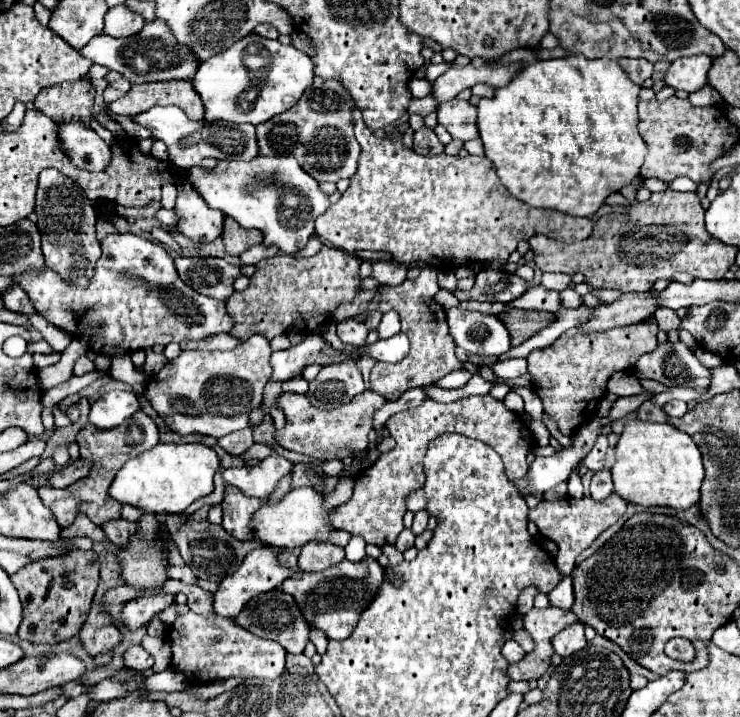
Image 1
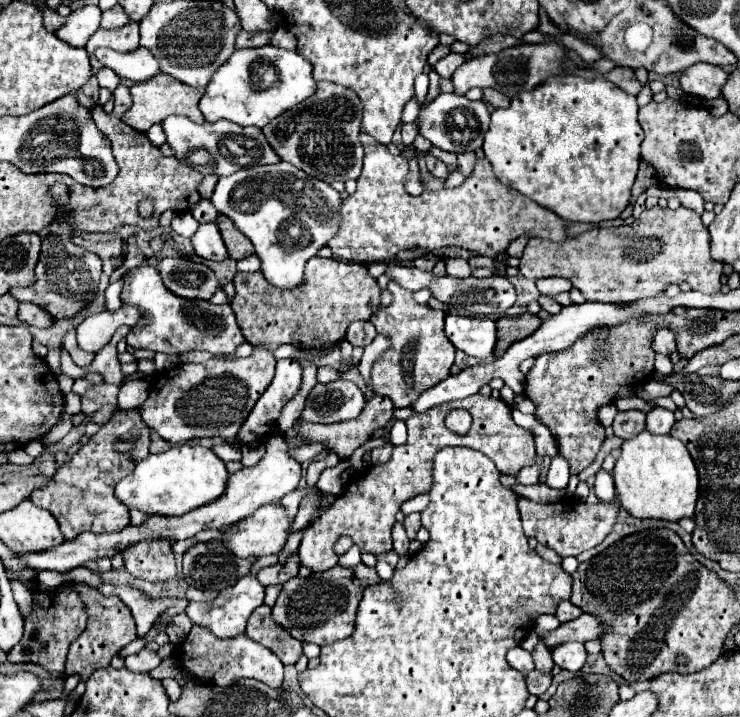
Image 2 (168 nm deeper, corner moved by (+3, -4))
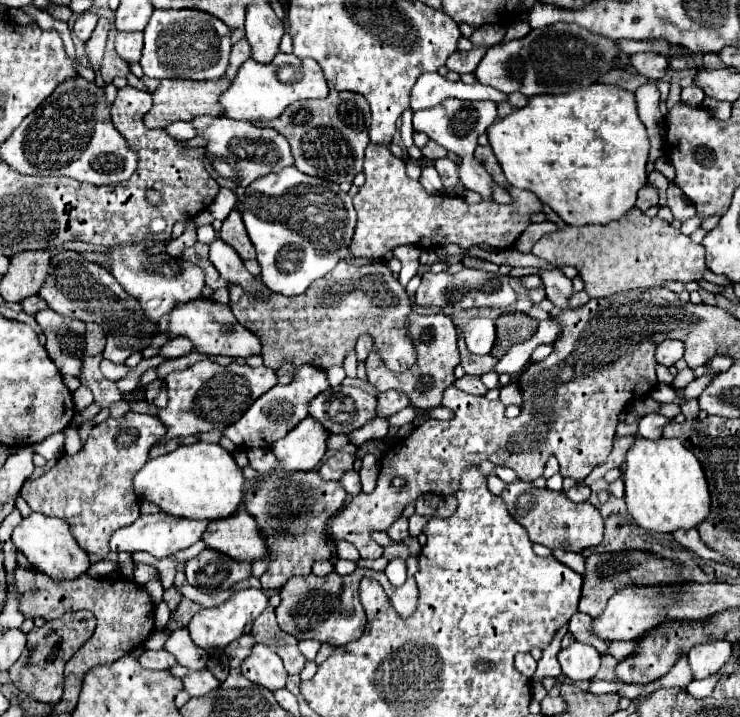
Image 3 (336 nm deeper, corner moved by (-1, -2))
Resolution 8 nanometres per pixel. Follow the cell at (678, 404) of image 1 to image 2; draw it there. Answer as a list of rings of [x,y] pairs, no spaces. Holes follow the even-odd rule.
[[[652,408],[646,414],[646,430],[650,434],[668,434],[674,422],[676,422],[674,414],[666,408]]]

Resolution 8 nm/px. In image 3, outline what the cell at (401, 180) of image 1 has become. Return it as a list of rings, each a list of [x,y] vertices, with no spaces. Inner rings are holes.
[[[370,142],[366,146],[364,162],[366,182],[354,196],[354,208],[358,212],[356,230],[348,246],[354,258],[386,258],[396,246],[402,244],[458,244],[460,248],[470,246],[490,246],[508,248],[530,224],[530,216],[542,212],[542,200],[514,186],[508,186],[512,196],[510,204],[498,204],[494,200],[482,200],[470,204],[460,196],[448,194],[428,194],[420,182],[410,180],[404,170],[404,160],[396,158],[388,146]],[[438,232],[438,236],[434,236]]]

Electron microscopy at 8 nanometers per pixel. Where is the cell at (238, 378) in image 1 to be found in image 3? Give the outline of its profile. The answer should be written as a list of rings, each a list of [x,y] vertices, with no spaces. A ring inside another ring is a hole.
[[[202,360],[186,370],[176,370],[168,374],[168,404],[166,408],[158,408],[156,418],[166,426],[166,440],[194,436],[210,430],[222,432],[230,424],[238,422],[242,414],[276,384],[276,372],[266,366],[252,368],[238,362],[230,366],[220,366],[212,360]]]

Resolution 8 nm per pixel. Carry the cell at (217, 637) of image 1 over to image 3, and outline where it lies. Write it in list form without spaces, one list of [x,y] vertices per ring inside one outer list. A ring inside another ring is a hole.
[[[262,644],[252,646],[250,656],[240,666],[240,672],[248,680],[252,680],[268,690],[284,688],[286,676],[288,676],[288,672],[282,666],[280,656]]]

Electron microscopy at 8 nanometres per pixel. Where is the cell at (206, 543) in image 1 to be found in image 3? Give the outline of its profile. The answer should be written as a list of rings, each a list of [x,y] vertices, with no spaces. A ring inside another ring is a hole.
[[[212,548],[202,550],[196,558],[186,562],[188,584],[210,594],[228,590],[234,584],[246,580],[250,574],[252,574],[252,564],[238,562]]]

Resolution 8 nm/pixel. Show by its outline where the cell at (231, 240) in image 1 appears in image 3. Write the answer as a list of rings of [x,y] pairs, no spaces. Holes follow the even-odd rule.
[[[232,210],[232,212],[228,214],[228,218],[226,218],[224,224],[222,224],[220,238],[222,238],[226,244],[230,244],[230,246],[238,252],[238,256],[240,256],[242,260],[252,260],[252,258],[256,256],[254,246],[252,246],[248,234],[246,234],[246,228],[244,228],[244,222],[242,222],[240,212]]]

